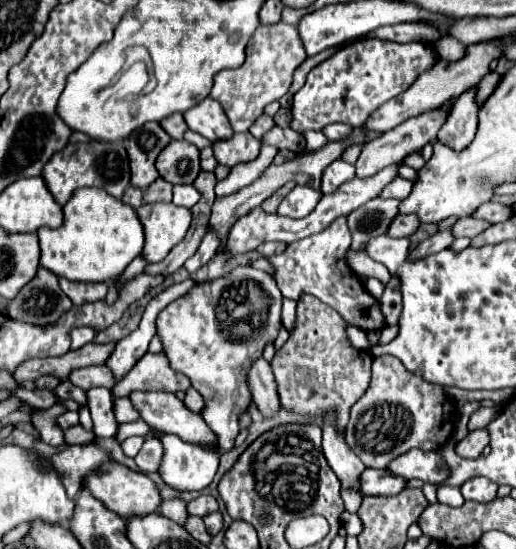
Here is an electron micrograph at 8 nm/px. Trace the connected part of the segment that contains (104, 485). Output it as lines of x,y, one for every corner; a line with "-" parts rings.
105,461
101,463
95,471
89,471
83,479
81,479
81,485
89,489
89,493
101,501
109,511
121,515
123,519
131,517
131,515
143,515
143,513
153,513
159,503
161,503
161,497
159,497
159,491
155,487
155,483
143,475
143,473
137,473
137,471
131,471
127,469
125,465
121,463
115,463
115,461

